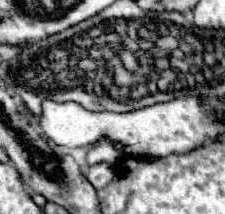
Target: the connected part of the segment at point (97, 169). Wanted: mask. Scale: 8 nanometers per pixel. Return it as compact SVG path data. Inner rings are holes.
M98 163L98 165L92 165L90 169L88 169L88 181L96 187L96 189L102 189L104 185L108 185L110 181L112 181L112 177L114 177L114 171L112 171L112 167L108 165L108 163Z

